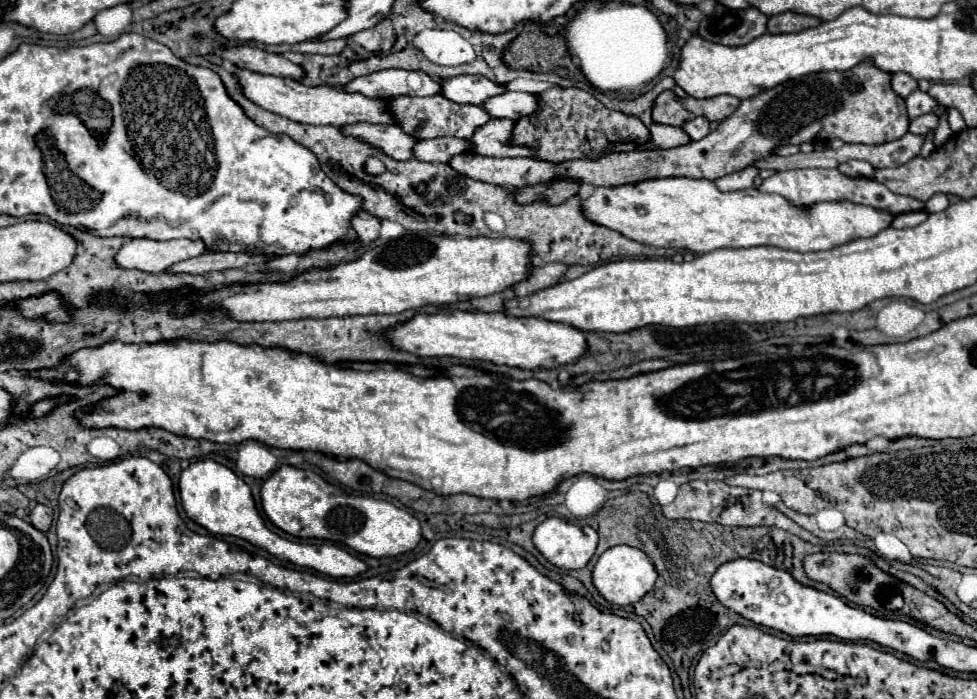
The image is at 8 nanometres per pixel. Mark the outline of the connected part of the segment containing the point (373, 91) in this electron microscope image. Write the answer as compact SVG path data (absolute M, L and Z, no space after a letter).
M384 69L364 77L358 77L344 85L346 91L362 93L366 97L388 99L396 95L426 97L440 93L440 79L426 75L424 71L406 71L406 69Z

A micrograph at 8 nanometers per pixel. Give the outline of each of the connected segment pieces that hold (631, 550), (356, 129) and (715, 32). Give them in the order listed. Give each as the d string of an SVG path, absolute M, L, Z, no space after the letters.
M616 545L610 547L608 551L604 551L594 567L594 585L600 591L600 595L616 605L632 605L636 601L640 601L648 591L652 591L656 579L658 579L658 571L654 567L654 563L648 559L648 555L636 547L628 547L628 545Z
M354 123L342 127L344 135L358 137L374 147L380 147L392 159L412 159L412 147L420 139L412 139L412 135L404 135L398 125L372 125L372 123Z
M716 3L712 15L704 17L698 27L698 35L706 41L720 45L748 45L766 33L768 15L758 11L756 7L732 11L720 3Z

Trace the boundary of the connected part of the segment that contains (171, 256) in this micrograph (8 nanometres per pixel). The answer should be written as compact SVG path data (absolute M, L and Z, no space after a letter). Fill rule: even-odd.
M132 239L118 251L116 263L124 269L142 269L148 273L158 273L166 271L170 265L188 261L204 253L208 253L208 247L204 247L200 239L196 243L192 243L192 239Z

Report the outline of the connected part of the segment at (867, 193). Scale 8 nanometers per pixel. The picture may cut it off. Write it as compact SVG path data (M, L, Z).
M790 169L790 171L778 171L774 177L768 177L762 181L760 191L764 193L778 193L792 201L794 205L812 205L818 201L838 201L838 199L848 199L852 203L862 203L870 205L876 209L888 209L894 215L908 213L908 211L922 211L924 203L912 197L896 195L882 183L866 177L848 177L842 175L838 169Z

